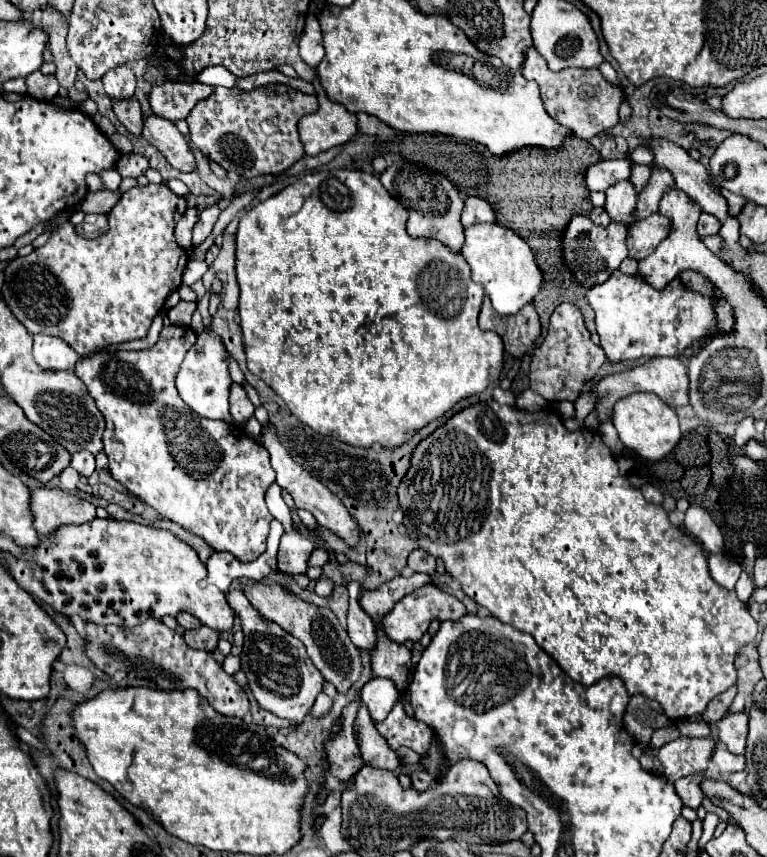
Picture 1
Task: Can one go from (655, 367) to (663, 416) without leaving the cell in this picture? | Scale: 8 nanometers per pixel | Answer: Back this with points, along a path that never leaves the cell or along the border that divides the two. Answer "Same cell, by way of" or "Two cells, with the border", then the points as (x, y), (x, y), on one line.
Two cells, with the border (612, 421), (614, 408), (618, 400), (623, 400), (626, 396), (640, 392), (655, 394), (660, 400), (664, 401), (665, 405), (675, 409)

